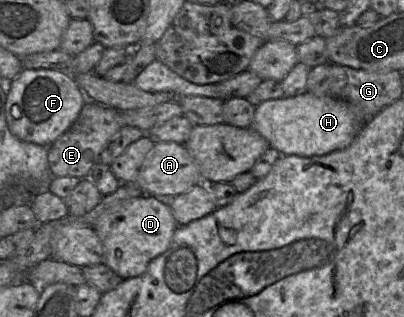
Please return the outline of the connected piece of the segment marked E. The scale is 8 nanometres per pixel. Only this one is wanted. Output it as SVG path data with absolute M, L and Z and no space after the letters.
M87 100L70 128L48 147L48 162L52 177L89 178L101 152L123 127L121 111Z

